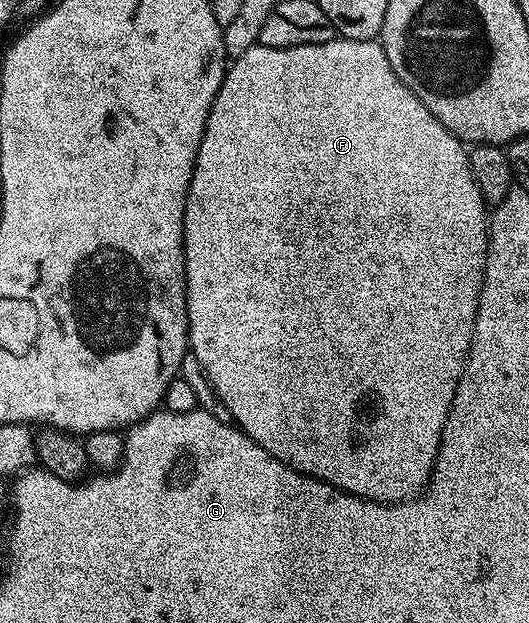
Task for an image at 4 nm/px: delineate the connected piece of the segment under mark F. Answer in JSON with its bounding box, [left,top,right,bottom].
[183,37,489,504]

